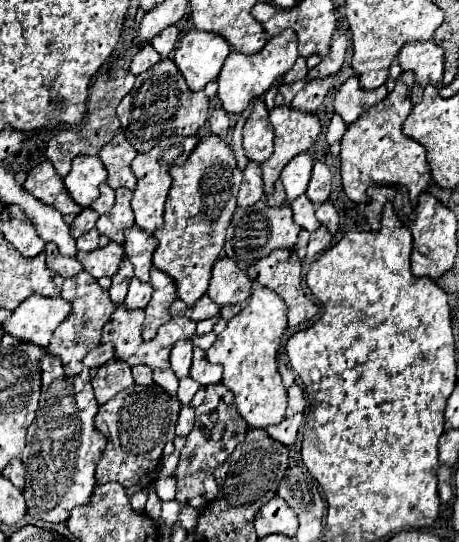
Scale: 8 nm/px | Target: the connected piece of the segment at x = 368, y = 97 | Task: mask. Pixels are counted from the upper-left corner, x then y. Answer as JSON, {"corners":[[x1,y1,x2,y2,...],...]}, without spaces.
{"corners":[[351,76,335,94,333,108,347,124,351,124,361,112,365,112,365,108,381,102,385,96,387,96,385,86,377,90,365,90,359,86,357,76]]}

